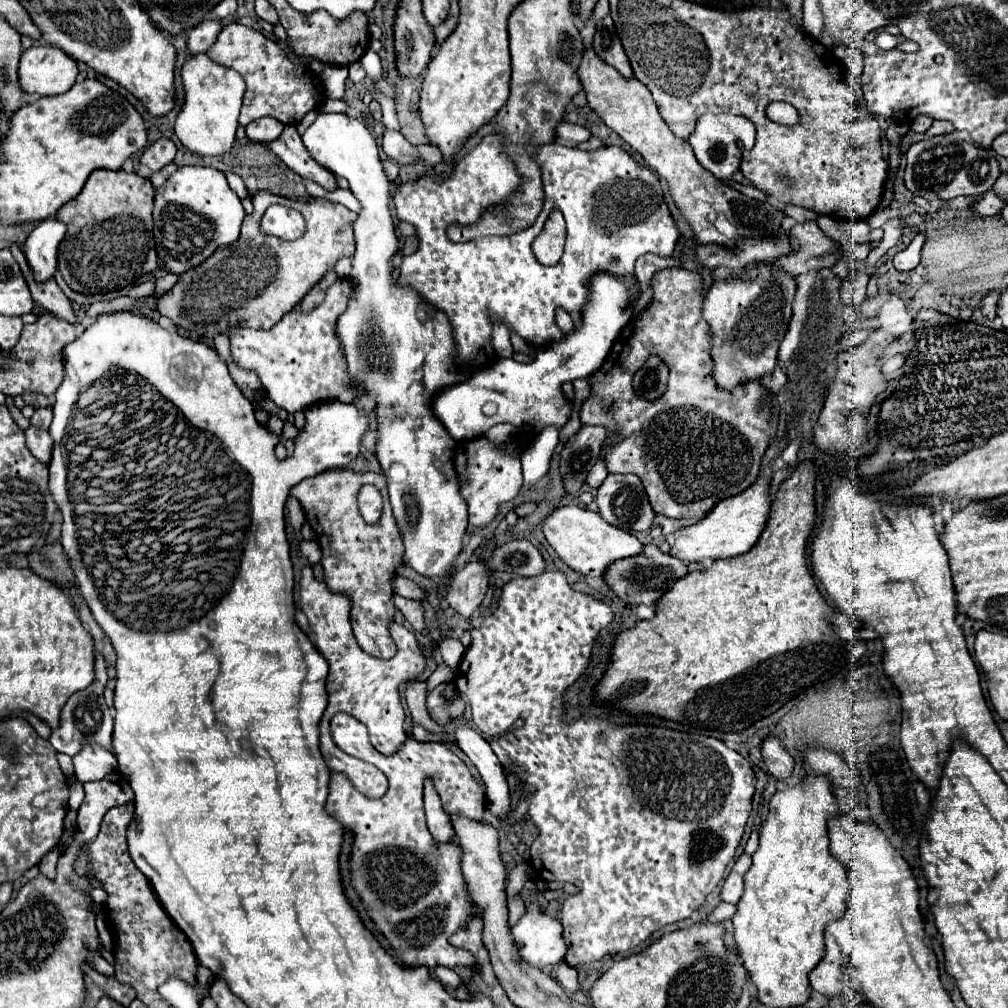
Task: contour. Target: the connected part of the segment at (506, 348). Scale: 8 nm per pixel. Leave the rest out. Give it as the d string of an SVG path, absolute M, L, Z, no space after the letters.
M503 323L493 325L493 335L491 335L491 345L493 349L501 355L501 357L511 357L513 355L513 347L509 341L509 331Z

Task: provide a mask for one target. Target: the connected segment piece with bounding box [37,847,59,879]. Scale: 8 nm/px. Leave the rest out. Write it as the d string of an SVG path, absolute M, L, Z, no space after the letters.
M55 847L55 849L51 849L43 859L41 859L41 863L37 865L39 867L39 871L45 875L45 877L49 877L49 879L55 879L55 867L57 867L57 859L59 859L59 849Z

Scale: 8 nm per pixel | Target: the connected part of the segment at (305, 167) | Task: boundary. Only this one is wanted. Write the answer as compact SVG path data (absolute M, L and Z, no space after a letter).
M287 125L283 135L279 137L279 141L273 141L267 145L289 169L293 169L295 173L299 173L305 179L315 181L317 185L321 185L327 191L337 189L337 181L335 175L329 173L327 169L323 169L317 161L311 161L311 155L307 153L307 149L303 149L303 141L295 129L295 125Z

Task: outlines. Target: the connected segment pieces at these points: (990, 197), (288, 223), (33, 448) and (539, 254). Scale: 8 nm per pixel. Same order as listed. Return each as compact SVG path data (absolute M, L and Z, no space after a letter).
M987 191L987 193L983 193L977 201L973 201L971 207L973 207L979 215L987 217L987 215L997 215L997 213L1001 213L1003 205L1005 205L1003 199L999 199L995 193Z
M271 205L262 217L261 230L283 240L292 241L303 235L305 219L295 209L283 205Z
M29 427L25 431L25 435L27 435L27 447L29 447L29 451L39 461L43 461L45 465L49 465L49 461L51 461L51 449L53 449L53 441L51 441L49 431L43 431L43 429L37 429L37 427Z
M553 211L549 215L549 221L545 223L543 231L533 241L533 253L541 265L557 265L563 255L565 245L565 219L561 213Z

